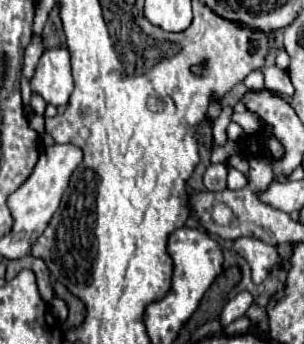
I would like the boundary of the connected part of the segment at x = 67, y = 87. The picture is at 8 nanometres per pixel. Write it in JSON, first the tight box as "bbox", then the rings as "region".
{"bbox":[29,49,73,105],"region":[[[47,49],[29,81],[31,91],[41,95],[49,105],[67,105],[73,91],[71,63],[67,49]]]}

